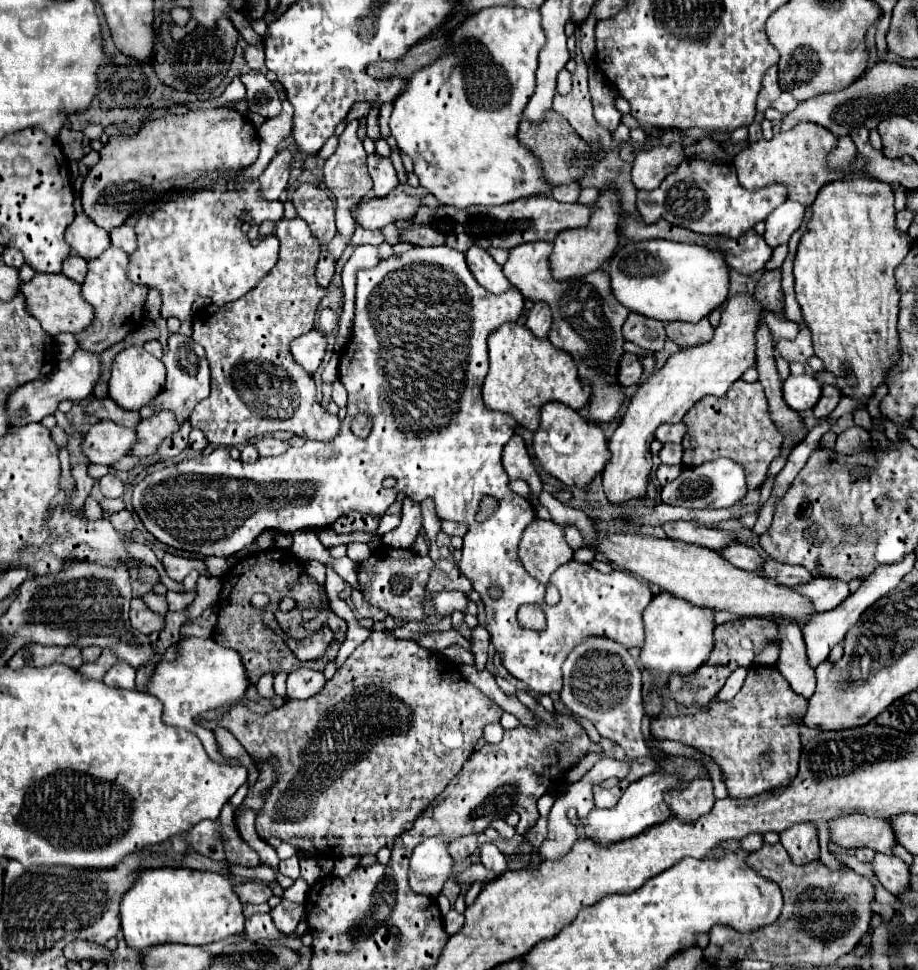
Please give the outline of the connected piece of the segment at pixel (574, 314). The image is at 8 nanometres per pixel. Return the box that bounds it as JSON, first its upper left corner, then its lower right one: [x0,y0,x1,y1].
[503,241,629,419]

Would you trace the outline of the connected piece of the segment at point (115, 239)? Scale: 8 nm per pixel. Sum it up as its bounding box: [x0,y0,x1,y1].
[109,225,137,255]

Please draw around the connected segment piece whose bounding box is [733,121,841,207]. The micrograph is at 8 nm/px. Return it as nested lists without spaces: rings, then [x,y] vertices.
[[[801,121],[789,131],[779,131],[773,135],[773,139],[759,139],[757,143],[749,143],[735,159],[733,165],[737,169],[739,183],[749,189],[757,191],[765,185],[771,183],[781,183],[787,189],[787,195],[791,201],[799,201],[801,205],[809,207],[819,189],[833,181],[839,179],[841,175],[833,175],[827,169],[827,153],[837,145],[837,137],[827,131],[825,127],[811,123],[811,121]]]

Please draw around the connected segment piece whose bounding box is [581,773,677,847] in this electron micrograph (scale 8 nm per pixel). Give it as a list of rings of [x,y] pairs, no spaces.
[[[653,773],[653,775],[641,777],[641,781],[635,781],[625,789],[623,797],[619,799],[619,803],[613,809],[593,809],[587,815],[587,823],[581,825],[585,831],[585,837],[591,839],[595,845],[609,847],[613,843],[633,839],[633,837],[641,835],[643,831],[647,831],[649,827],[667,821],[669,809],[665,807],[663,793],[669,791],[669,787],[677,787],[677,779],[671,775]]]

